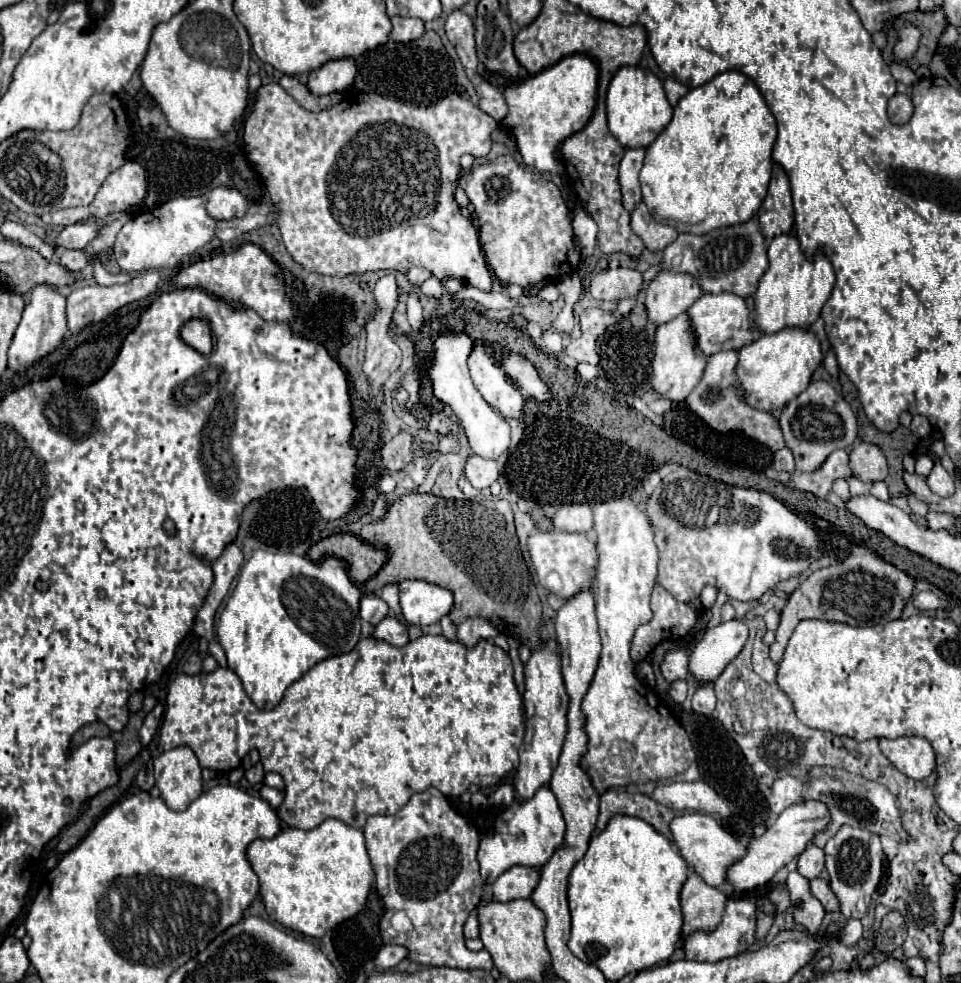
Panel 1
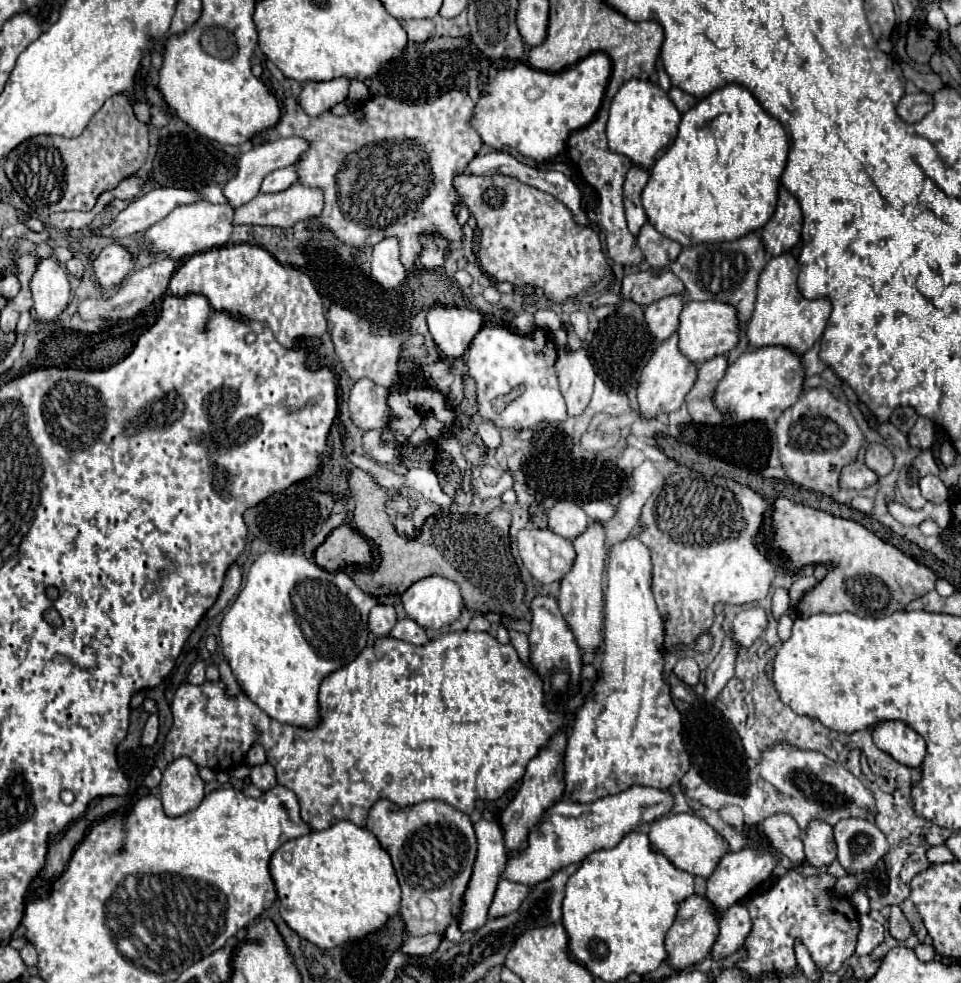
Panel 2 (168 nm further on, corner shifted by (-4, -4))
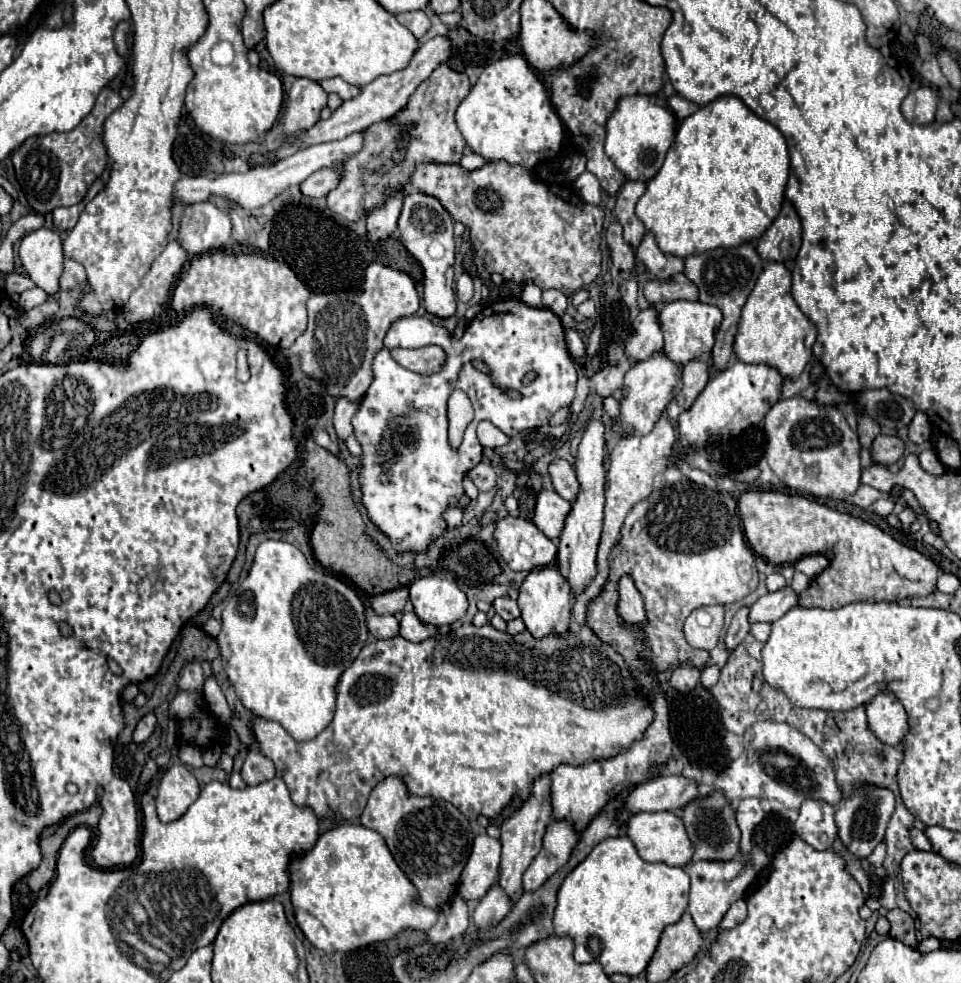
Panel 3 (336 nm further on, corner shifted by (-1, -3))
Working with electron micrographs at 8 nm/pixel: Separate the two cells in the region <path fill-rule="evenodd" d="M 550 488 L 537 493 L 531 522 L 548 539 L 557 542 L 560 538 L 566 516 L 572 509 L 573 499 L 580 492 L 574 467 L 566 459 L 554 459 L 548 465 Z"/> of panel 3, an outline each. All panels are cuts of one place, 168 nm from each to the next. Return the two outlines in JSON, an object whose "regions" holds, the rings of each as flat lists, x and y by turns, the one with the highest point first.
{"regions":[[[554,459,548,465,548,476,550,486,557,495,562,496,566,501,573,502,577,492,580,492,580,485,577,483,574,467,566,459]],[[545,488,537,493,535,498,533,518,531,522,544,533,548,539,557,542,560,538,566,516,572,509,572,503,557,495,553,488]]]}

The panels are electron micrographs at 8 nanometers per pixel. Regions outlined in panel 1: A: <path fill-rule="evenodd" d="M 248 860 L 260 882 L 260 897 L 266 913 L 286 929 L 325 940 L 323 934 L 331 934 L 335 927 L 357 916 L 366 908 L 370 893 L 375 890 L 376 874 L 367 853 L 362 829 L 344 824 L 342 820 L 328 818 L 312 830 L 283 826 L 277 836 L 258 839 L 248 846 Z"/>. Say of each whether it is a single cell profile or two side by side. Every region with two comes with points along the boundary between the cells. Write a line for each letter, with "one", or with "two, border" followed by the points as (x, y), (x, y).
A: one

